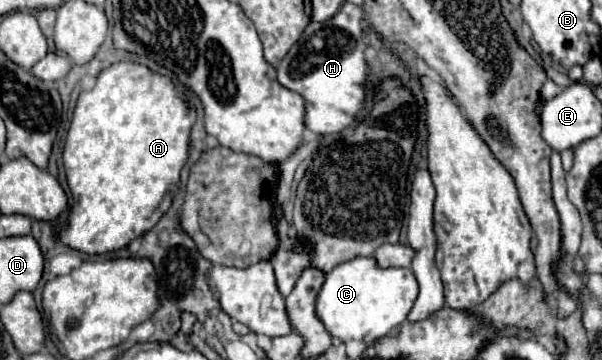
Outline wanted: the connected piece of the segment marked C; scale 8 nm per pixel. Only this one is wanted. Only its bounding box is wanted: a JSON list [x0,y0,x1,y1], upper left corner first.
[317,257,417,343]

